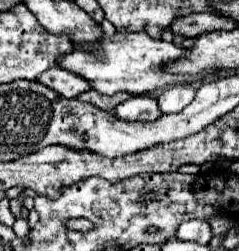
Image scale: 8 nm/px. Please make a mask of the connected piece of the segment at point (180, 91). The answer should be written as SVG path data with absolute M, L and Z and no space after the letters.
M180 84L180 86L170 86L158 96L158 106L162 114L172 114L180 112L194 100L196 90L190 84Z

